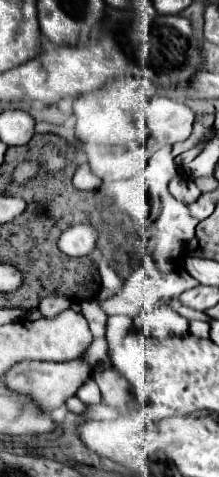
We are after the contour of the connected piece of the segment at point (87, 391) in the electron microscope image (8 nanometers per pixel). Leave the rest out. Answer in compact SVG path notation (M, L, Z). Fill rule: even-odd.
M88 378L76 392L76 396L86 402L86 404L100 404L100 396L98 396L98 386L94 382L94 378Z

